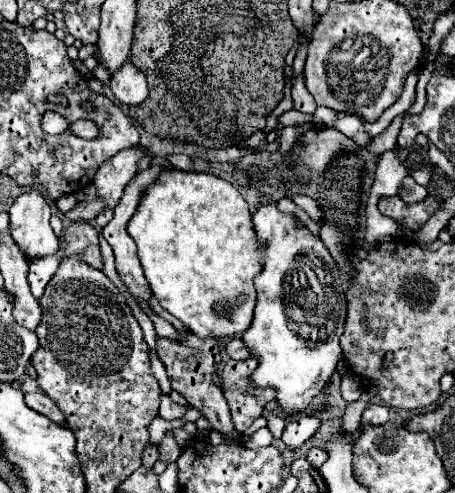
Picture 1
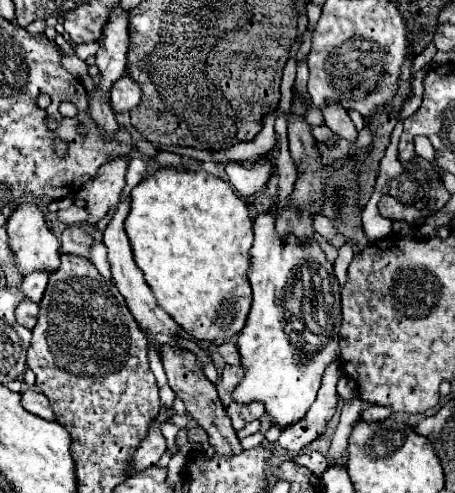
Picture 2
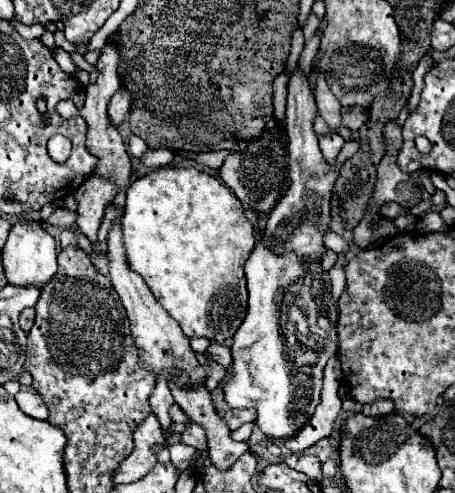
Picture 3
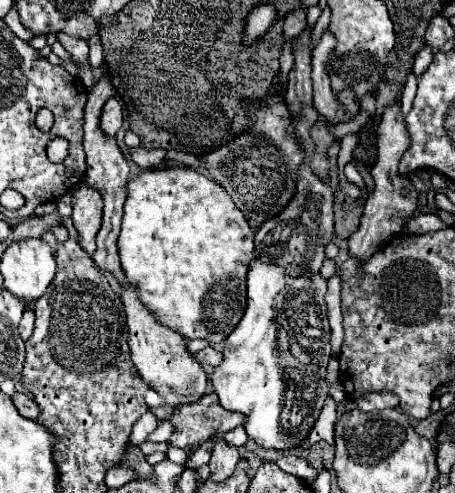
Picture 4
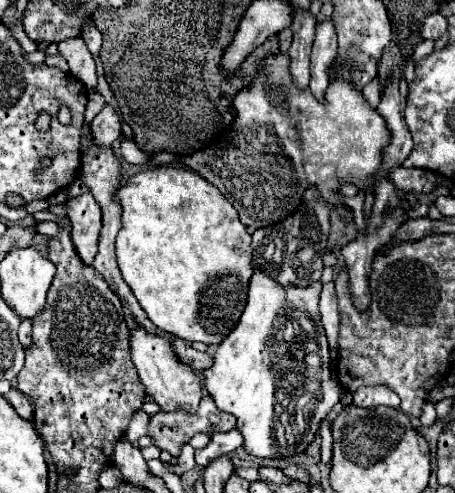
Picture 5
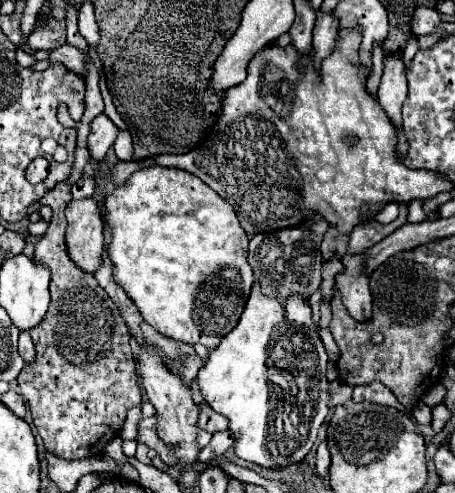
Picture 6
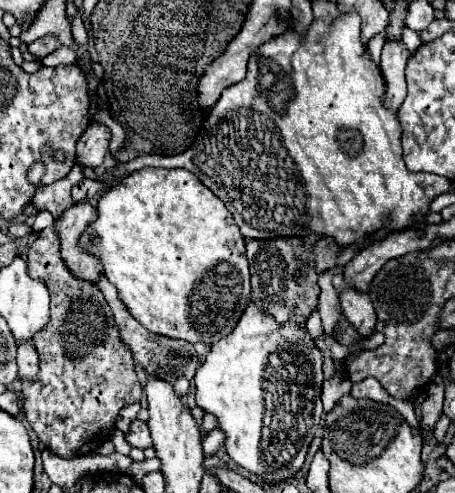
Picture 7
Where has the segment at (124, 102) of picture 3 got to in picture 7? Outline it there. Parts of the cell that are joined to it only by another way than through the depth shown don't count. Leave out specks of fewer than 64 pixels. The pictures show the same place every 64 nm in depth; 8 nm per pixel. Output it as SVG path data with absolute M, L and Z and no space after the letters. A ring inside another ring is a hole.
M90 124L76 144L74 164L82 168L98 168L108 152L108 128L102 124Z

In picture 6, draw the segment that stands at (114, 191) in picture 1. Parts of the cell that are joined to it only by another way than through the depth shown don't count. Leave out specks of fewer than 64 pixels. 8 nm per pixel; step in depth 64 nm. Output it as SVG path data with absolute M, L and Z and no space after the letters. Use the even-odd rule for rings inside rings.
M92 198L72 200L66 210L66 252L70 260L84 272L94 274L100 268L104 250L102 214Z

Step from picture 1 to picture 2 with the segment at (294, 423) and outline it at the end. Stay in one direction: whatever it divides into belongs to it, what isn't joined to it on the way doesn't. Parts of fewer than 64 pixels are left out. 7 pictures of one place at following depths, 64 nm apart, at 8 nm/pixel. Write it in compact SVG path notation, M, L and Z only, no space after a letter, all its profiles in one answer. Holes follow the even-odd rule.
M332 362L322 376L322 386L318 392L316 402L308 410L306 420L300 420L300 424L294 424L292 428L284 428L278 439L280 446L292 452L300 452L304 446L308 446L312 440L322 436L328 428L328 420L336 412L338 394L336 384L342 376L340 362Z

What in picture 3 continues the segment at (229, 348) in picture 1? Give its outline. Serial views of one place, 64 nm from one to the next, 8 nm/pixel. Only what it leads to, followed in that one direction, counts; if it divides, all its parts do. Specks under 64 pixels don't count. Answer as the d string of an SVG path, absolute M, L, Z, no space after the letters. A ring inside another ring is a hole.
M210 344L208 350L206 350L206 354L210 356L210 360L214 360L216 364L220 364L224 368L232 362L232 356L228 354L228 348L226 346L220 346L220 344Z

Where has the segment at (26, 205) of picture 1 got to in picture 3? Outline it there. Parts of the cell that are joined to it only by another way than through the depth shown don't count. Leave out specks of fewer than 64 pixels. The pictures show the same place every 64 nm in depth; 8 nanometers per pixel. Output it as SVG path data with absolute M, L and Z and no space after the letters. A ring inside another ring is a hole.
M20 220L12 226L10 236L2 248L2 266L8 284L26 288L26 286L36 286L44 288L46 282L56 274L58 262L56 262L56 242L54 238L42 230L42 226L34 220Z

